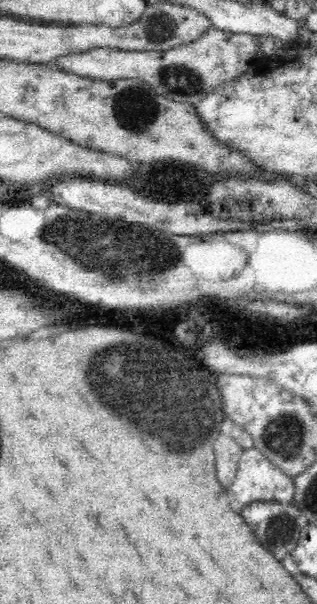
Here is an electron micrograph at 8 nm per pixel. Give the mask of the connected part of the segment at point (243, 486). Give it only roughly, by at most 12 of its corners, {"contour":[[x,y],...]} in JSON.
{"contour":[[258,448],[243,451],[230,488],[244,506],[292,503],[293,478]]}

